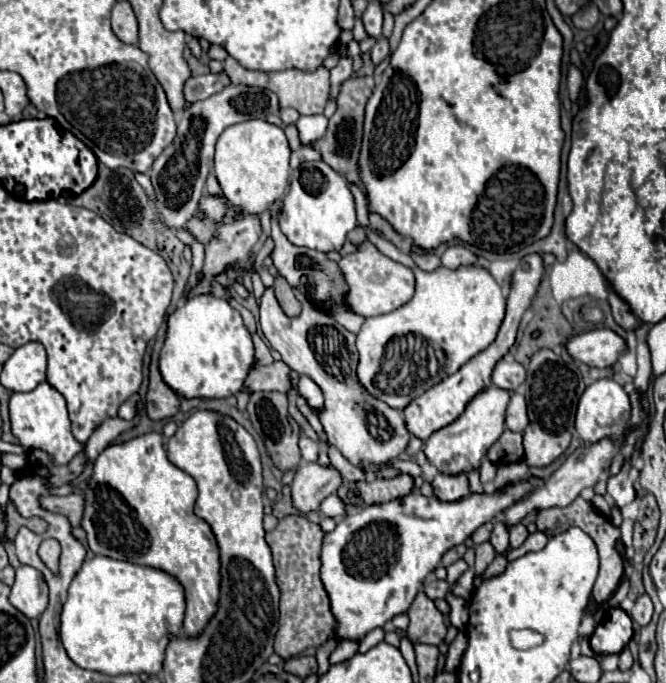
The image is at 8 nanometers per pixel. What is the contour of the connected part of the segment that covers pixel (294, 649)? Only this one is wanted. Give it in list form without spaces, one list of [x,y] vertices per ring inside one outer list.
[[[290,515],[280,519],[278,527],[266,533],[272,549],[276,581],[282,589],[280,597],[280,627],[274,641],[274,651],[286,661],[298,657],[306,649],[318,649],[332,633],[334,617],[330,613],[328,595],[320,581],[320,547],[324,533],[318,525],[310,523],[304,515]]]

